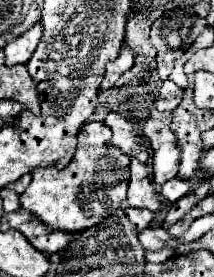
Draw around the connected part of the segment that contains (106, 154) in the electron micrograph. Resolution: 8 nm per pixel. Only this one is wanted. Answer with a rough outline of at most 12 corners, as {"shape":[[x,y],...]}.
{"shape":[[83,124],[63,168],[37,168],[21,206],[83,232],[127,198],[129,156]]}

